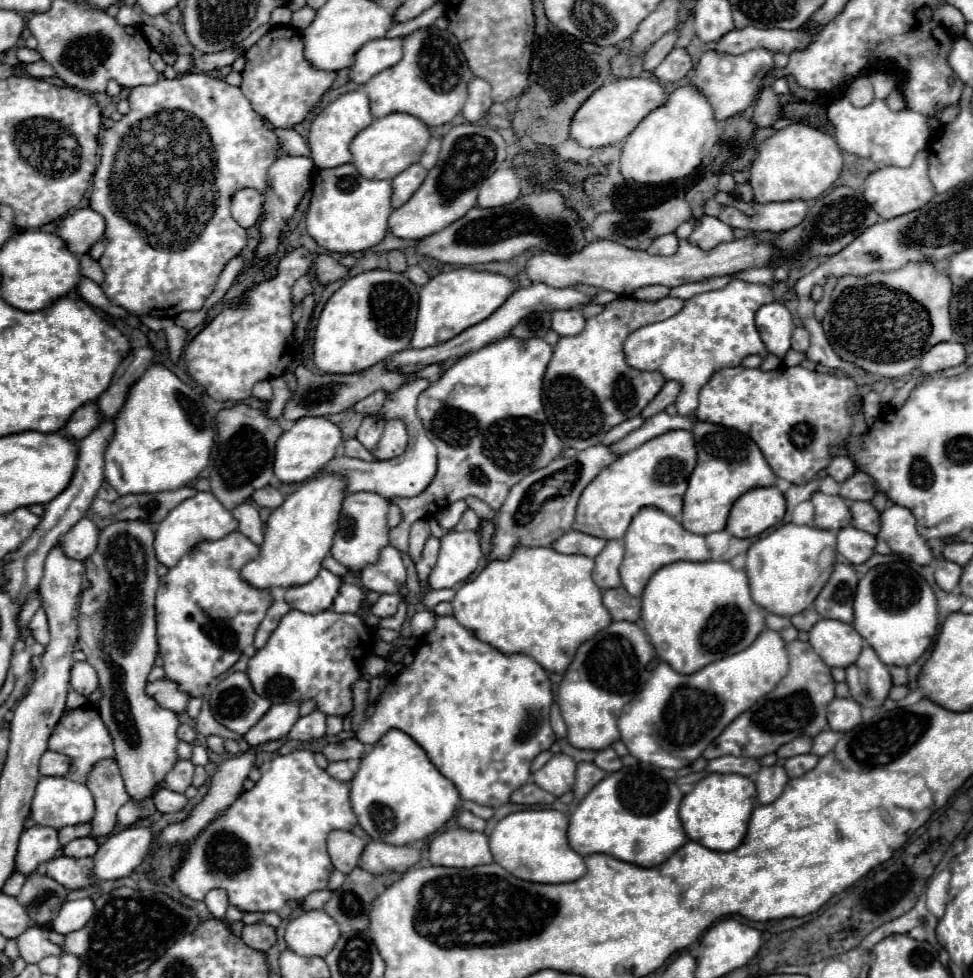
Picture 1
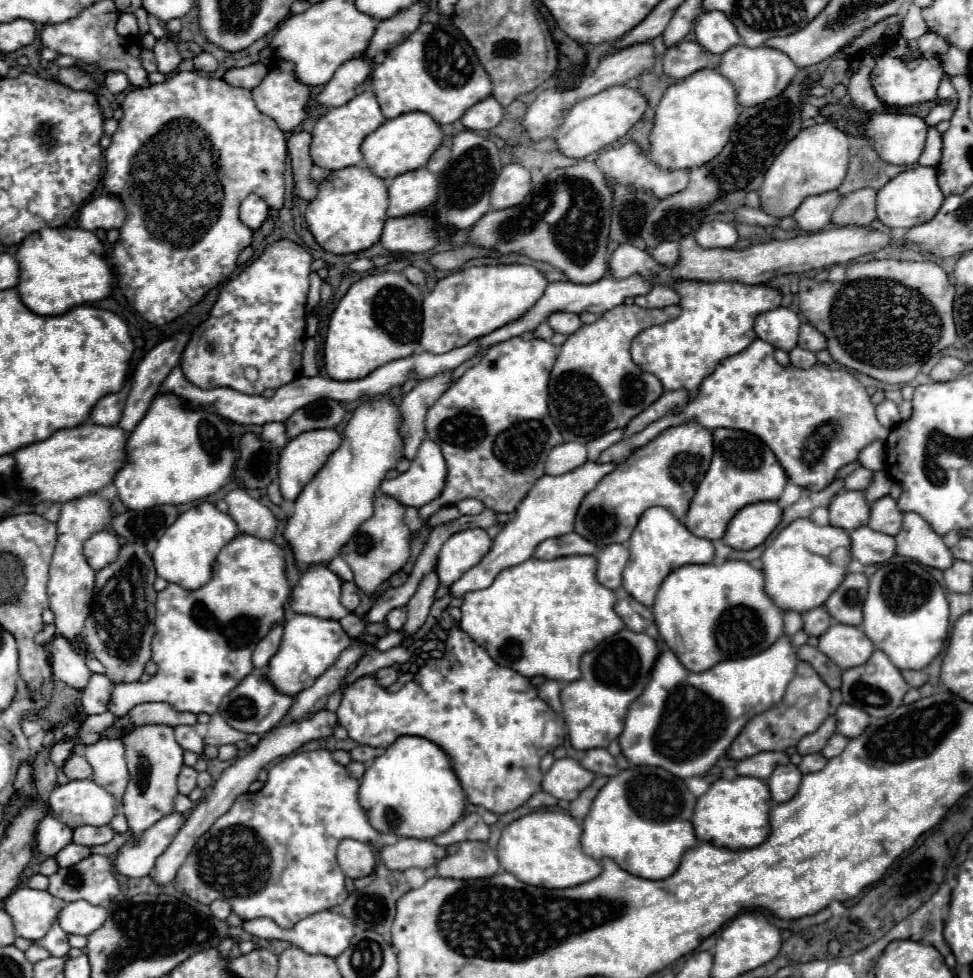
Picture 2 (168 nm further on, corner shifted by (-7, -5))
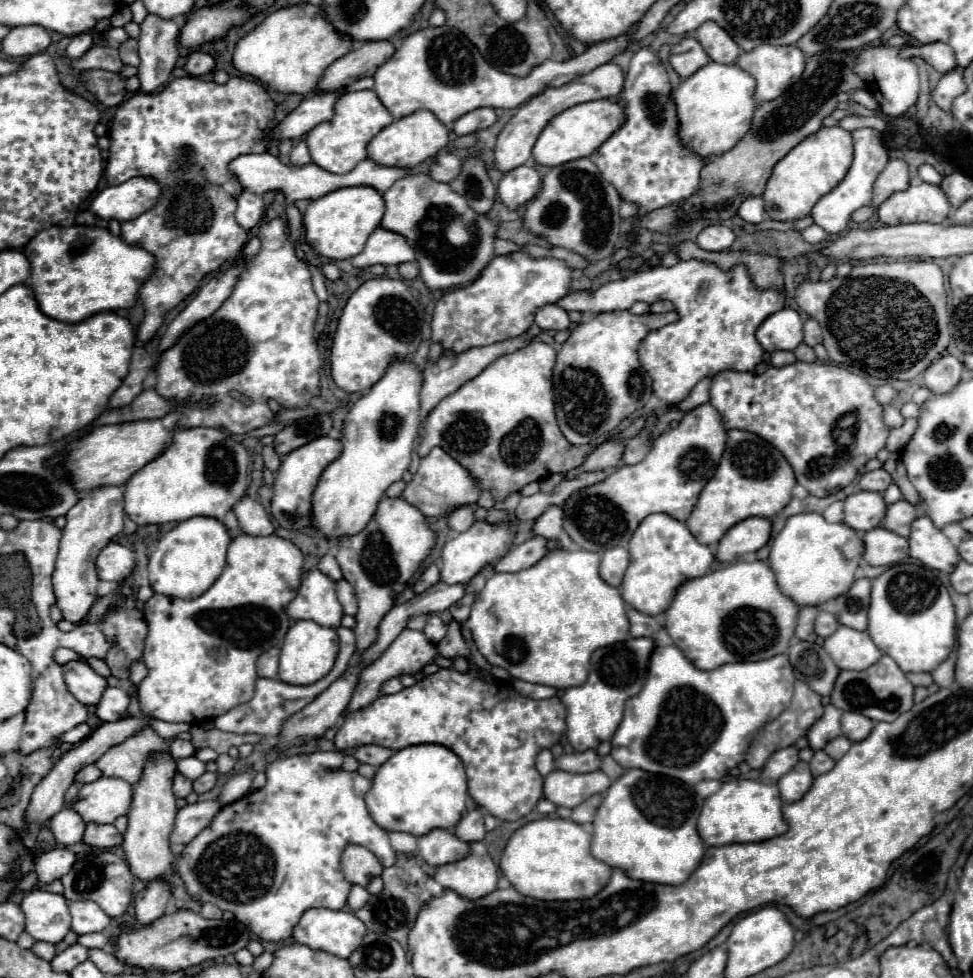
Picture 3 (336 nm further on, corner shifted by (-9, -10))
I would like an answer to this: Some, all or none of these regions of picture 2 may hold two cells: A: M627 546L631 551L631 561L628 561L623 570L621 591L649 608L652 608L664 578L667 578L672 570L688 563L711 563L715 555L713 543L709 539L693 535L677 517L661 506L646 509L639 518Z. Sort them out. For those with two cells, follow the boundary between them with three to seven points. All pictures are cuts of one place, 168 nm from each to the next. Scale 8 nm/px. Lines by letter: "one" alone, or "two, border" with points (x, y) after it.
A: one

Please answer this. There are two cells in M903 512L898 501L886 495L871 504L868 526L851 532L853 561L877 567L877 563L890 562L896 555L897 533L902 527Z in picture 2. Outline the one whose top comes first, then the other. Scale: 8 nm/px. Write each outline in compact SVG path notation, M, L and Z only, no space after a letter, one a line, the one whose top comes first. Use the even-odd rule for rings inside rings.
M886 495L871 504L868 526L874 531L897 536L902 527L903 512L898 501Z
M869 526L853 529L851 532L851 553L853 561L877 567L877 563L890 562L896 555L895 536L874 531Z

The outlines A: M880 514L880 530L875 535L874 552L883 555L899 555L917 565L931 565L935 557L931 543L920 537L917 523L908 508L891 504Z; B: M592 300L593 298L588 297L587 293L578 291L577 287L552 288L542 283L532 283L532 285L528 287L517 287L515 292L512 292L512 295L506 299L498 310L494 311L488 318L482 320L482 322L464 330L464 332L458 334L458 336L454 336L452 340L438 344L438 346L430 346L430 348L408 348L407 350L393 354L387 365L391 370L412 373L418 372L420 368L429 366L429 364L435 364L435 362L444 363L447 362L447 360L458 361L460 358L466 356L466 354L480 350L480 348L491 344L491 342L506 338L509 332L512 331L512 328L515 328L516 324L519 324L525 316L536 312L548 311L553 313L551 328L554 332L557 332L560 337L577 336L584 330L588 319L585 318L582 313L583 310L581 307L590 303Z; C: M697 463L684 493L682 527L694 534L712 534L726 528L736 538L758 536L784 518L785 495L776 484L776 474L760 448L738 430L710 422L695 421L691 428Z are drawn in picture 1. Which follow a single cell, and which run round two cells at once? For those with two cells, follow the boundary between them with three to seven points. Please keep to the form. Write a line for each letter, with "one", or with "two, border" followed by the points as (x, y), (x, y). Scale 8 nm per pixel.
A: one
B: two, border (580, 307), (557, 309), (553, 313)
C: two, border (771, 486), (752, 487), (743, 493), (731, 505), (726, 527)

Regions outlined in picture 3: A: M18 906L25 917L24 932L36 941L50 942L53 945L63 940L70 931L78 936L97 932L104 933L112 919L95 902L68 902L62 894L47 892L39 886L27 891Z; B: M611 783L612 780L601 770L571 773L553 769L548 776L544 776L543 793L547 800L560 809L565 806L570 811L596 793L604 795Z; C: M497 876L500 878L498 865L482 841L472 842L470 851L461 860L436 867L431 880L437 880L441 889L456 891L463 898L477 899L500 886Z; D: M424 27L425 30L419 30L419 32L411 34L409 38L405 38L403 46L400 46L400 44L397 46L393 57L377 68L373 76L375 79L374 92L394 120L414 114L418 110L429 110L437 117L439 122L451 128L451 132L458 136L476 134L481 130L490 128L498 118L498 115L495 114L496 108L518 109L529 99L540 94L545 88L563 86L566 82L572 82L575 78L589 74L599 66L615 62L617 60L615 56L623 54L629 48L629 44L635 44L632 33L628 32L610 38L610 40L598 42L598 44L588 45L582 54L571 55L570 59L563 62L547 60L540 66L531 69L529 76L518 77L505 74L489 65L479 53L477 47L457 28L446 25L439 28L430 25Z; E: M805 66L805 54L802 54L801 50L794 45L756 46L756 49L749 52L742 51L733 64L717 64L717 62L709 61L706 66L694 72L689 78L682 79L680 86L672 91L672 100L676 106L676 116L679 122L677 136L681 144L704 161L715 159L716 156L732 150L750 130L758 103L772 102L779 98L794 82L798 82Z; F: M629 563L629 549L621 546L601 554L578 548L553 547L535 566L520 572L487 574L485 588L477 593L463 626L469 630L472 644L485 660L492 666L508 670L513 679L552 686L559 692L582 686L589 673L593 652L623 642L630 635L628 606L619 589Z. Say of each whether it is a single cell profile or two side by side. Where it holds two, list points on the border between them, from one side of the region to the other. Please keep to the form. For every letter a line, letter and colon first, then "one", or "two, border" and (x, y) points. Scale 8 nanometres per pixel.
A: two, border (68, 902), (69, 916), (70, 930)
B: one
C: one
D: two, border (495, 109), (490, 106), (472, 109), (461, 115), (451, 127)
E: two, border (734, 63), (752, 77), (755, 83), (753, 99), (757, 103)
F: two, border (601, 554), (599, 557), (599, 575), (610, 585), (618, 588)

